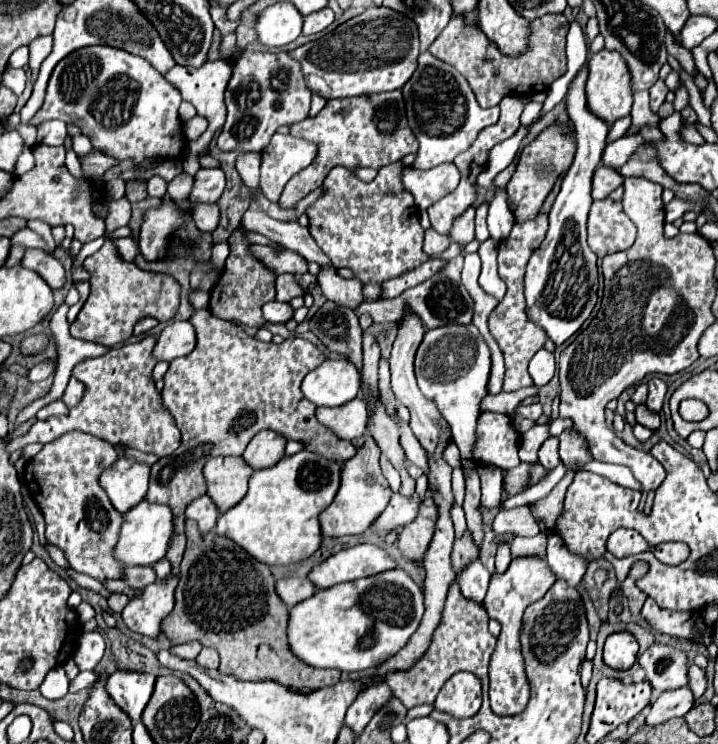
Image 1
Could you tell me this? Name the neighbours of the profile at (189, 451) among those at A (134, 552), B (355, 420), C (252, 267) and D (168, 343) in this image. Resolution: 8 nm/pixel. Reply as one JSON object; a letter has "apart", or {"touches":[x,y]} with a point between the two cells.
{"A":{"touches":[172,520]},"B":{"touches":[329,428]},"C":{"touches":[222,318]},"D":{"touches":[194,346]}}

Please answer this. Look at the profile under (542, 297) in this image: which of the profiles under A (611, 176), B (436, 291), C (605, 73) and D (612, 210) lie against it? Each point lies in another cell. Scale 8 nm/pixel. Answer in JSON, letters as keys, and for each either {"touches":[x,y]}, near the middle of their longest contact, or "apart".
{"A":{"touches":[592,182]},"B":"apart","C":{"touches":[586,102]},"D":{"touches":[586,231]}}

